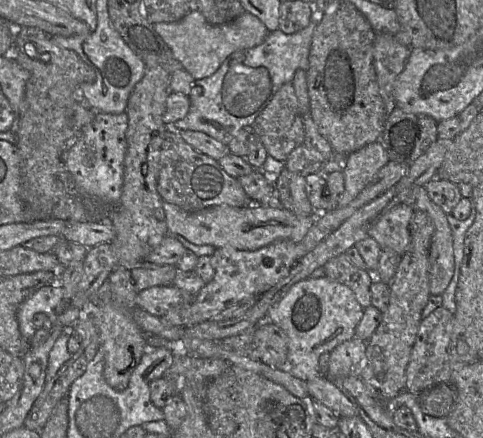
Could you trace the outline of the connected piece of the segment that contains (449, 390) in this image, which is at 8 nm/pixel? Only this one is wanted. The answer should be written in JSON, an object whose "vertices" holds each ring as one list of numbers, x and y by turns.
{"vertices":[[452,381,442,382,417,395,418,403,424,414,447,418,457,401,457,387]]}

